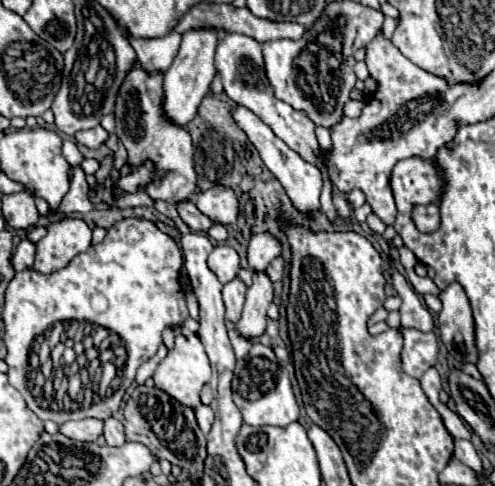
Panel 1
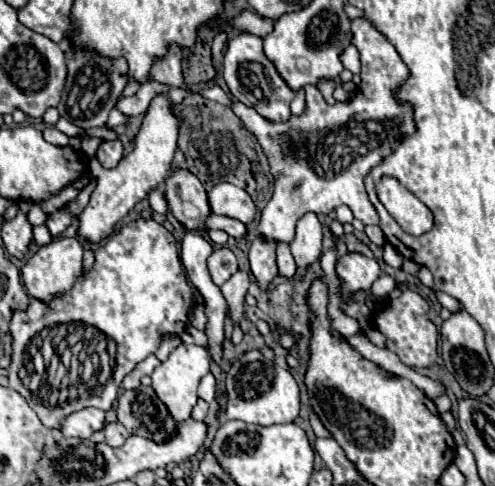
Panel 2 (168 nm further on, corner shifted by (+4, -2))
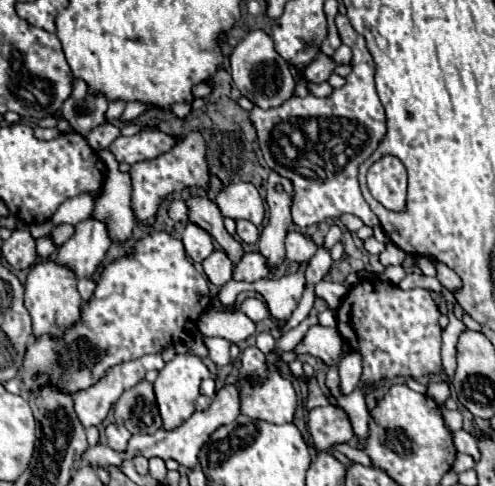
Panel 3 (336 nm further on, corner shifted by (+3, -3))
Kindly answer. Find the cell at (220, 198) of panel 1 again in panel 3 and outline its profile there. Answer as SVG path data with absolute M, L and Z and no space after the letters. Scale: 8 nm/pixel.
M237 182L237 184L225 186L217 194L215 204L219 206L223 216L229 216L235 220L249 220L255 226L259 226L265 218L263 198L251 182Z

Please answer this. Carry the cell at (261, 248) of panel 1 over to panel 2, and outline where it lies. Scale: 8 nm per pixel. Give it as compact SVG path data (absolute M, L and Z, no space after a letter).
M360 17L352 21L354 47L360 53L362 61L362 83L352 99L336 105L328 105L320 91L312 85L304 89L306 93L306 113L292 117L286 123L270 123L260 117L252 107L242 103L230 103L228 95L220 87L206 87L198 95L230 105L242 123L256 135L262 145L272 175L276 179L274 195L262 209L260 225L256 229L258 237L276 243L292 243L296 221L306 213L330 213L340 203L348 205L356 219L364 225L378 225L380 217L374 205L368 201L364 189L364 177L380 165L404 137L410 137L416 131L414 109L408 103L398 101L398 91L404 81L408 81L408 67L400 59L392 43L372 25L372 21Z

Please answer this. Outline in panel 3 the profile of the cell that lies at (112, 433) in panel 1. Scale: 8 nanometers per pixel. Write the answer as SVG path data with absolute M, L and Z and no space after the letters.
M109 424L107 430L105 430L105 434L107 434L107 444L113 450L117 450L117 452L125 452L127 450L127 442L129 442L131 434L129 434L129 430L125 426L121 426L121 424Z

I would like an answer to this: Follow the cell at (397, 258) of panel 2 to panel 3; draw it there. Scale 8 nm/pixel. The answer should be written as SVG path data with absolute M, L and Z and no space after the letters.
M402 265L389 266L385 268L382 274L383 279L398 284L406 276L406 271Z

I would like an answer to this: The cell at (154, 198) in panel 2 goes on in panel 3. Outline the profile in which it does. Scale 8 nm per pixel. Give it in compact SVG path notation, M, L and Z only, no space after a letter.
M173 200L171 208L169 208L169 216L175 220L175 222L187 222L189 220L189 208L183 200Z

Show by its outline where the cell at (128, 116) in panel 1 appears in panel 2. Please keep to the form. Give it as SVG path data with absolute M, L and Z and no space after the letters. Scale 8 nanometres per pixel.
M174 169L164 183L164 197L170 213L192 231L202 231L202 221L210 215L206 189L188 169Z

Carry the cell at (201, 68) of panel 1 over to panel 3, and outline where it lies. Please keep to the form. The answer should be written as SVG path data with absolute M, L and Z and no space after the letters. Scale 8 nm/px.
M87 218L75 226L75 234L59 246L55 262L73 270L75 278L93 278L111 246L105 224Z

